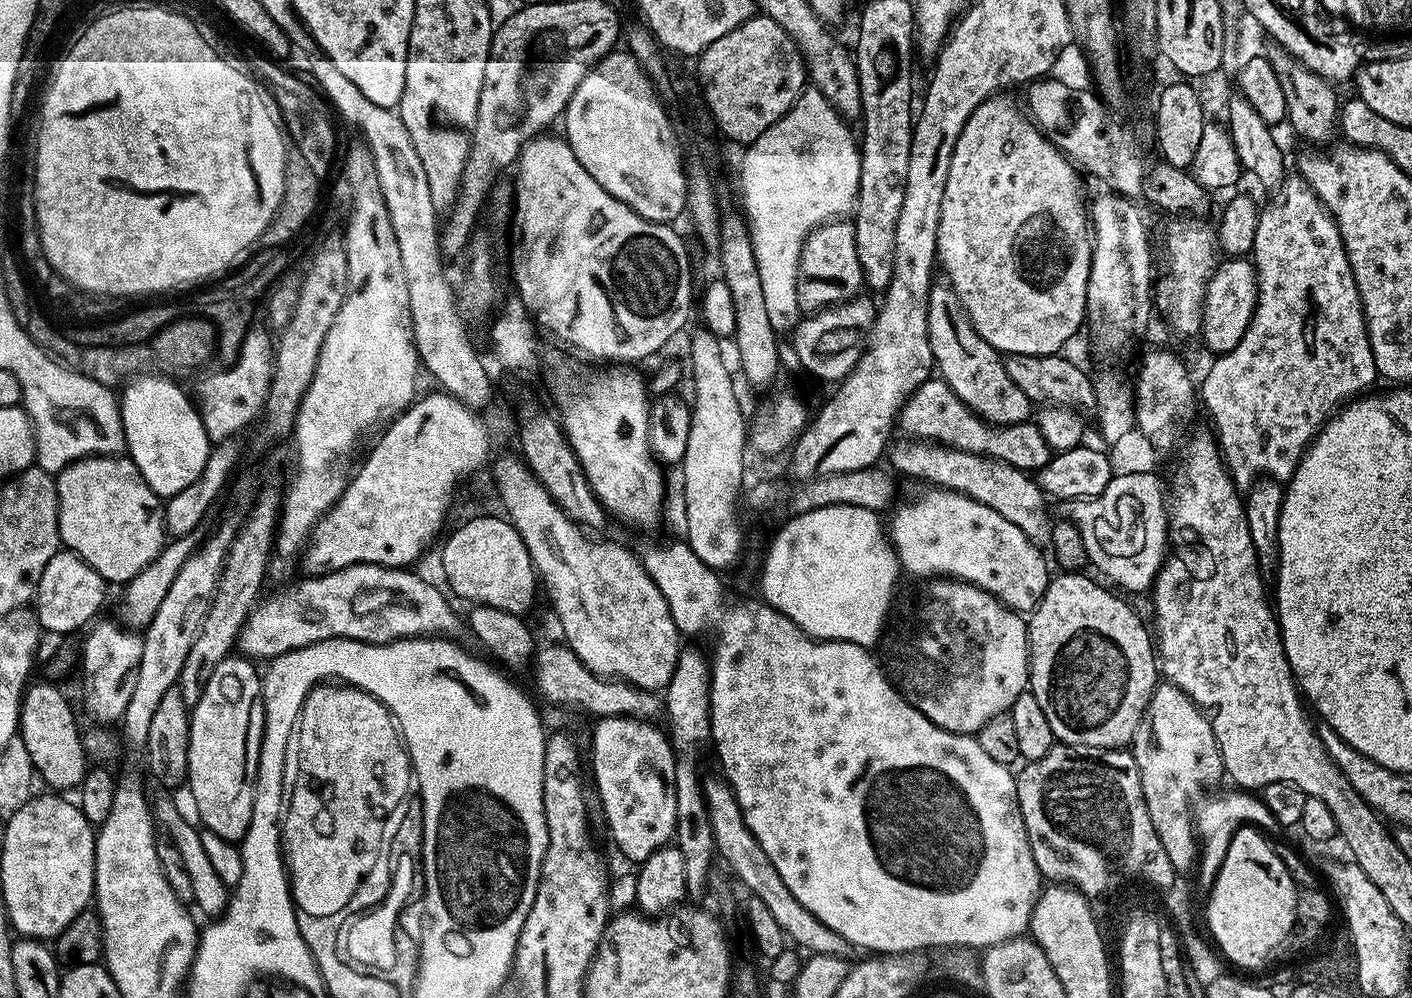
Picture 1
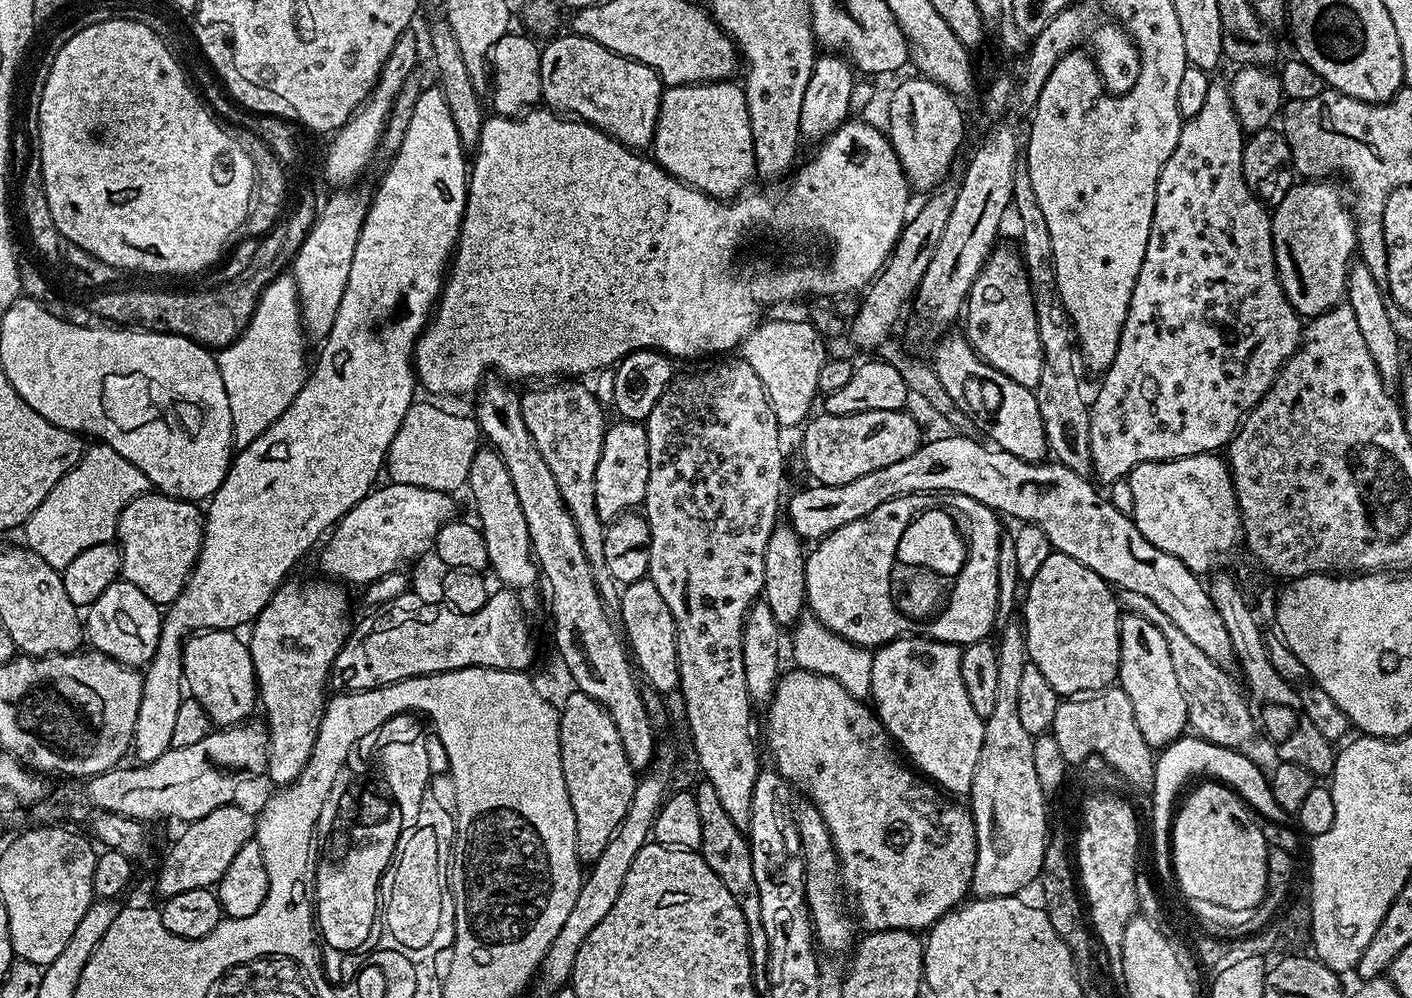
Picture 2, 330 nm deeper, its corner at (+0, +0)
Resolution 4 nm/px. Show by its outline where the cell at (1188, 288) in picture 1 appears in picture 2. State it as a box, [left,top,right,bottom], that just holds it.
[1090,82,1302,486]

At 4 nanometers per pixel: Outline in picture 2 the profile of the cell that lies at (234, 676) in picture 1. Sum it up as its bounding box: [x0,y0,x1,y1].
[184,630,258,726]

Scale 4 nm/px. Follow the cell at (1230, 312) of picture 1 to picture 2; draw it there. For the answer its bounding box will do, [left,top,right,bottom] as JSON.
[1271,182,1358,318]

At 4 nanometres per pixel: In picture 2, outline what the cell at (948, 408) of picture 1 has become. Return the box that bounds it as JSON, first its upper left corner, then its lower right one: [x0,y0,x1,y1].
[803,410,922,486]

